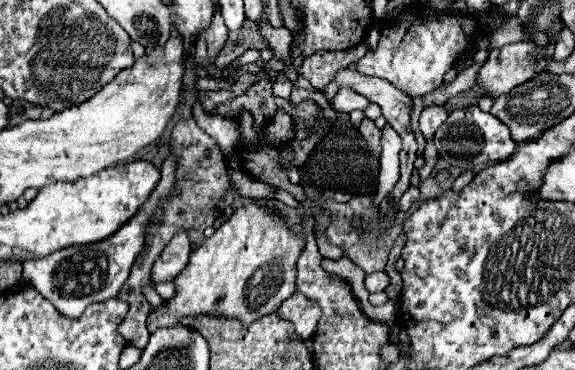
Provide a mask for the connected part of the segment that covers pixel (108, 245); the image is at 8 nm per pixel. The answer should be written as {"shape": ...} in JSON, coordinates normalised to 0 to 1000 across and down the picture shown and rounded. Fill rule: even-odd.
{"shape":[[[296,411],[282,438],[282,454],[278,454],[282,476],[271,508],[264,514],[257,541],[240,562],[237,584],[230,584],[202,632],[153,665],[125,665],[118,676],[104,676],[63,708],[42,708],[42,741],[38,741],[42,762],[63,778],[115,859],[139,859],[157,822],[202,805],[205,784],[226,746],[230,714],[250,676],[257,600],[264,600],[264,589],[271,584],[271,562],[278,562],[278,546],[285,546],[289,535],[299,535],[306,514],[306,443],[310,443],[306,416]]]}

